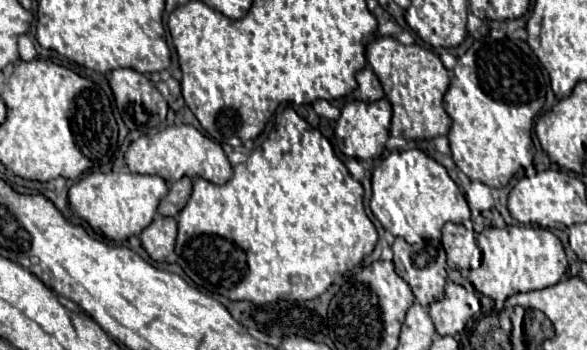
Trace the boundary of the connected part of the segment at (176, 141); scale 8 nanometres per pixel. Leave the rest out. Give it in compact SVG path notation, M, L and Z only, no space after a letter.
M172 124L164 130L156 132L154 136L140 136L136 142L130 144L130 148L124 154L124 160L130 168L130 172L138 174L154 174L164 178L168 184L180 180L182 176L188 178L204 178L212 184L224 184L232 176L232 166L222 150L220 144L206 138L200 130L196 130L190 124Z

